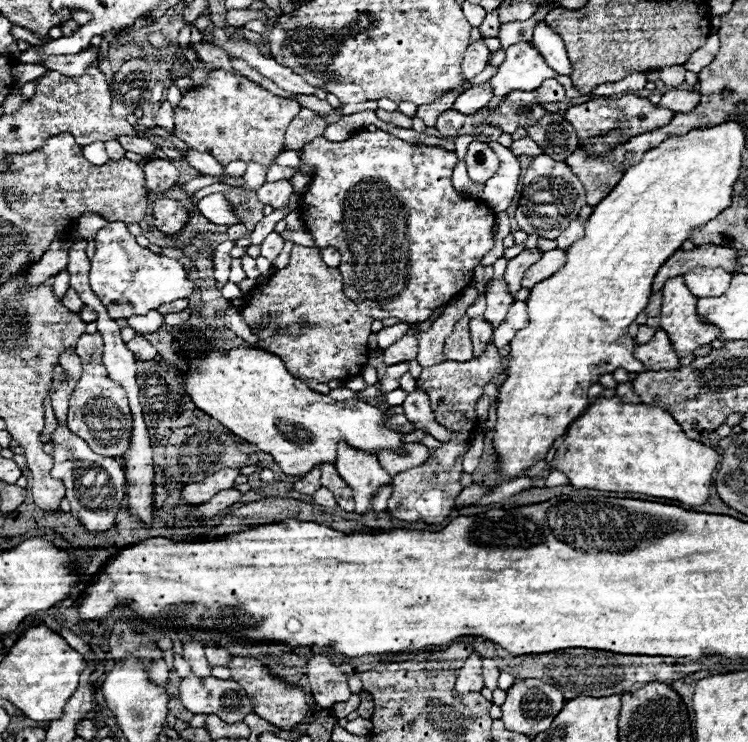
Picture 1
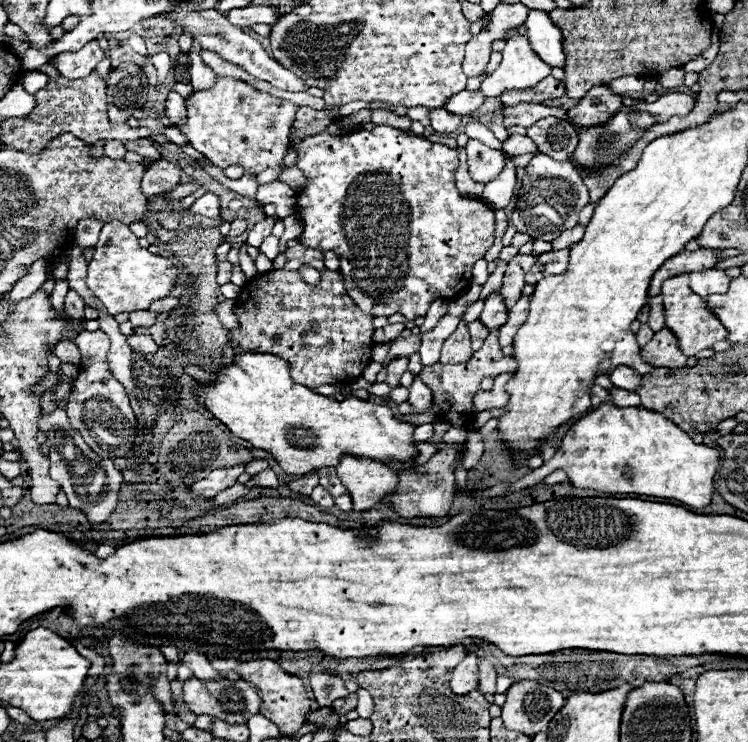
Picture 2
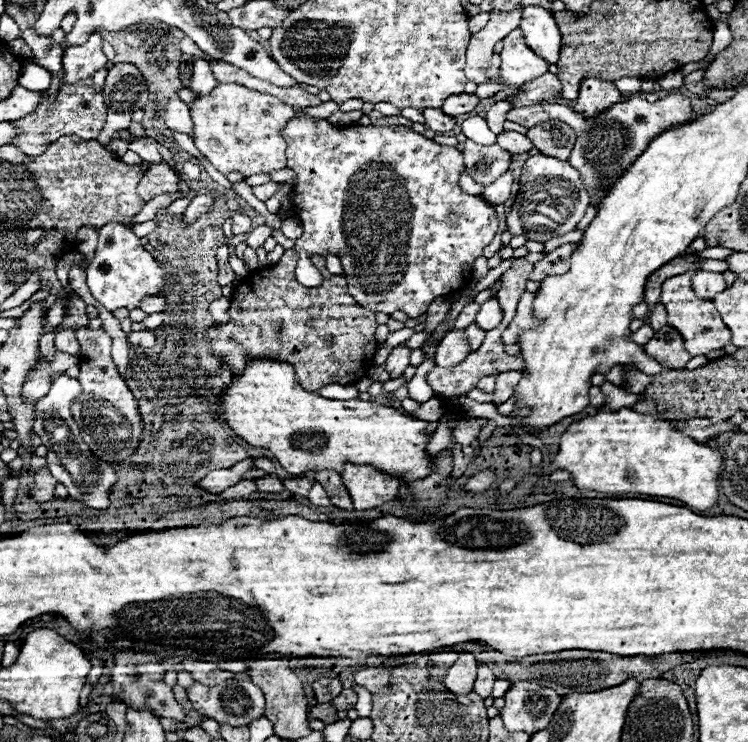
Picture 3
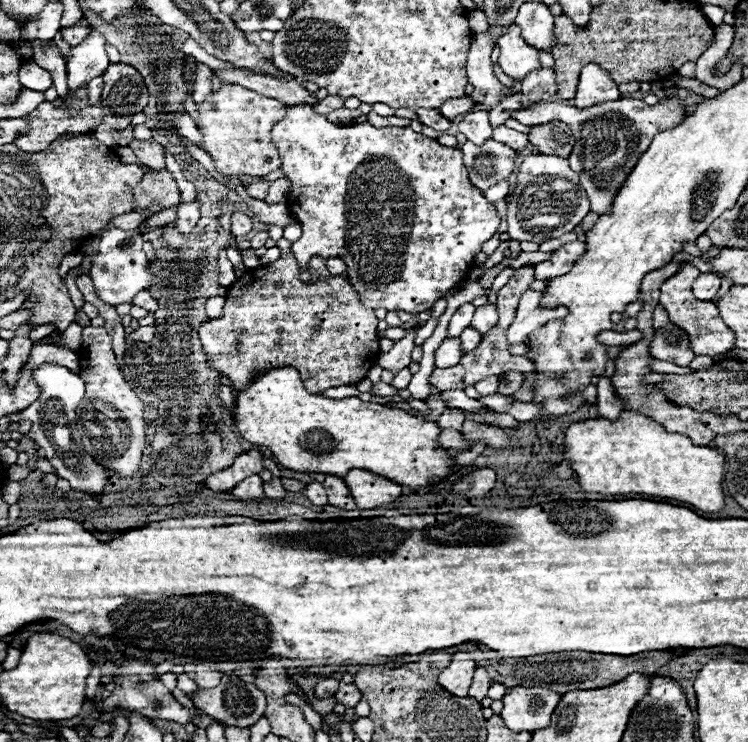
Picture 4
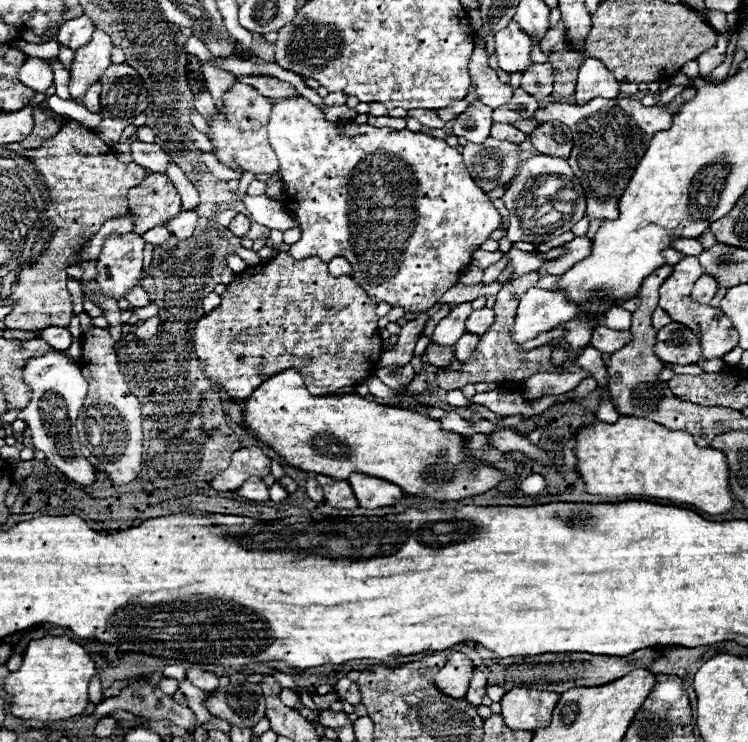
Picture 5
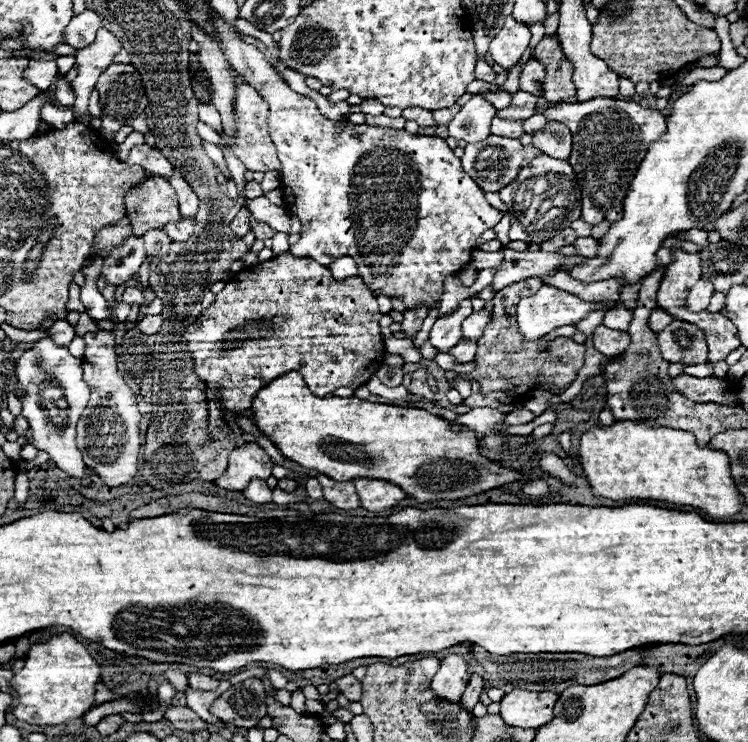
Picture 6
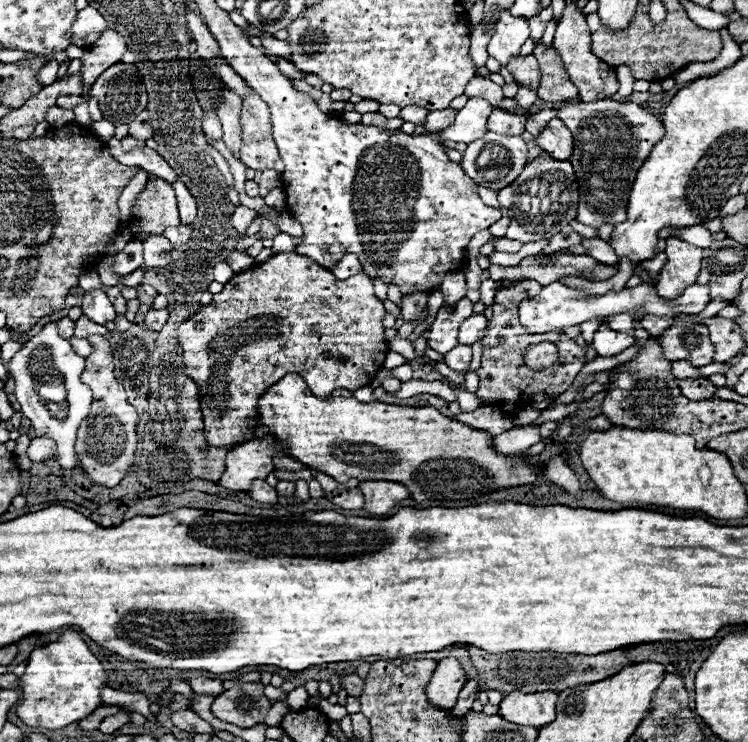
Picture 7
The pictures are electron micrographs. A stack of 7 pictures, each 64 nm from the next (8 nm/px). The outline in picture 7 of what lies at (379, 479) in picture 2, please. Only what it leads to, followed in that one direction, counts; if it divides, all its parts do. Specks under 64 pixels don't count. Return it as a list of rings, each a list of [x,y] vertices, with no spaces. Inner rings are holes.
[[[368,480],[368,482],[360,482],[360,488],[362,488],[362,494],[366,498],[364,508],[372,514],[386,514],[400,500],[410,498],[410,490],[398,482]]]

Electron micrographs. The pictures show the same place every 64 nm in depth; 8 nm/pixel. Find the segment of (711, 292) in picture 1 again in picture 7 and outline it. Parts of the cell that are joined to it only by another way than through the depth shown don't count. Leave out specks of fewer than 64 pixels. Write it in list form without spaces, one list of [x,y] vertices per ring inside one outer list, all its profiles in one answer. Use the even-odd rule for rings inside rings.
[[[560,280],[544,286],[540,290],[538,296],[520,302],[520,322],[522,326],[528,328],[530,334],[540,334],[540,332],[548,332],[548,330],[564,330],[570,326],[580,326],[586,320],[592,318],[608,318],[608,316],[616,316],[616,314],[630,314],[630,316],[638,316],[638,314],[654,314],[654,316],[678,316],[678,314],[698,314],[706,308],[706,304],[710,302],[710,288],[702,286],[702,284],[692,284],[688,286],[678,298],[674,300],[664,300],[656,294],[656,288],[650,282],[642,282],[636,288],[624,288],[620,292],[610,290],[608,294],[602,296],[584,296],[584,290],[574,290],[566,284],[562,284]]]

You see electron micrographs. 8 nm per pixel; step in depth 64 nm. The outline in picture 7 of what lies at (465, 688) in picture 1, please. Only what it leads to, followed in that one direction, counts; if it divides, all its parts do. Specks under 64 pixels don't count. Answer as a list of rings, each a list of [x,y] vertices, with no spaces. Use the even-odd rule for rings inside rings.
[[[456,658],[438,660],[432,680],[426,686],[426,696],[430,706],[438,710],[450,710],[458,700],[458,690],[466,684],[464,670]]]

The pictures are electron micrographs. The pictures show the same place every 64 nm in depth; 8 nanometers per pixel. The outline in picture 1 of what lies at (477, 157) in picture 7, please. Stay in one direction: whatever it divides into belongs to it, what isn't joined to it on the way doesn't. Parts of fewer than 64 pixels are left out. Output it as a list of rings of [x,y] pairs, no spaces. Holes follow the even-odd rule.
[[[472,142],[468,146],[468,152],[466,152],[466,168],[468,168],[468,176],[470,176],[472,182],[478,182],[478,184],[488,182],[496,174],[498,166],[500,166],[500,160],[490,150],[488,144]]]

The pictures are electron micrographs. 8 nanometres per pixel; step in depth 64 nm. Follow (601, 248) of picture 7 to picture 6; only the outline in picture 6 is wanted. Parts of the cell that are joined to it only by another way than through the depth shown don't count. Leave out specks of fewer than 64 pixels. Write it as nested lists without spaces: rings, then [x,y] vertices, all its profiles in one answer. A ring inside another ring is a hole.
[[[590,236],[588,238],[578,238],[574,246],[578,248],[578,254],[586,256],[586,258],[596,258],[598,256],[598,248],[600,248],[598,240],[590,238]]]

